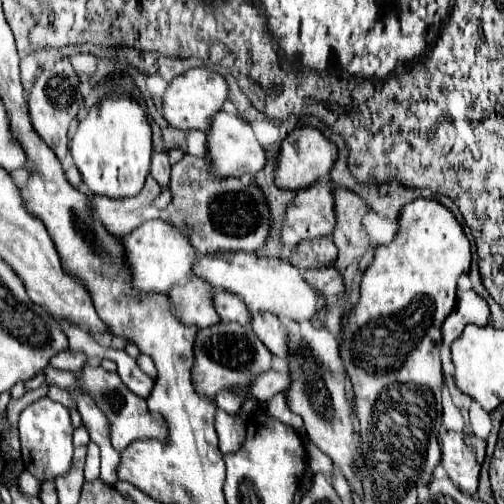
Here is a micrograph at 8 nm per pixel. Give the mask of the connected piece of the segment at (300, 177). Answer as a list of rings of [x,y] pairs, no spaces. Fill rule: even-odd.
[[[313,126],[297,128],[281,142],[277,162],[275,162],[273,182],[281,190],[293,190],[293,192],[303,190],[303,188],[311,186],[317,180],[317,176],[329,174],[329,170],[335,164],[335,158],[337,158],[335,144],[331,140],[327,140],[317,128],[313,128]]]

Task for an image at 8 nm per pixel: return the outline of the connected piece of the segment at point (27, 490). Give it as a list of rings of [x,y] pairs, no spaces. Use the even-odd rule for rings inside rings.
[[[23,470],[21,476],[19,476],[19,490],[23,490],[23,494],[39,496],[41,482],[37,478],[33,478],[33,474],[27,474],[27,470]]]

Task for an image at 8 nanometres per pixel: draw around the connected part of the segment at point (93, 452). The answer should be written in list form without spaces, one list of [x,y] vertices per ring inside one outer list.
[[[93,442],[87,448],[87,464],[85,464],[85,480],[95,480],[99,478],[99,446]]]

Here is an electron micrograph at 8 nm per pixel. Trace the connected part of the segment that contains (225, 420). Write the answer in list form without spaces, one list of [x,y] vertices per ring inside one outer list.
[[[223,410],[215,412],[215,430],[219,436],[219,450],[223,454],[239,450],[245,440],[245,422],[239,416],[231,416]]]

